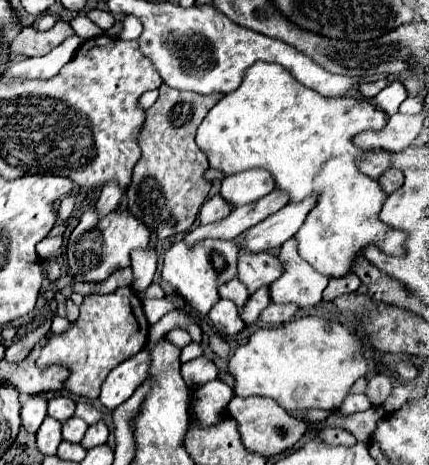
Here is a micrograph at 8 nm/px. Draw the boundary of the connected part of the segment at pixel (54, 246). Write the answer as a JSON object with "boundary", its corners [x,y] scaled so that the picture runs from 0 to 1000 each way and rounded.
{"boundary":[[[135,505],[128,510],[107,510],[84,527],[84,540],[93,548],[93,557],[103,561],[117,561],[117,557],[131,557],[140,535],[145,531],[147,510]]]}

